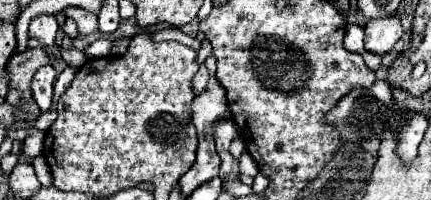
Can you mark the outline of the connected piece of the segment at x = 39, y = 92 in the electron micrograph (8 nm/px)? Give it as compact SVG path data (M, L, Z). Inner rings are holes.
M51 65L39 67L39 71L33 75L31 93L33 93L33 99L35 99L35 103L39 105L41 111L47 111L51 107L55 77L57 77L57 73L55 73L55 69Z

